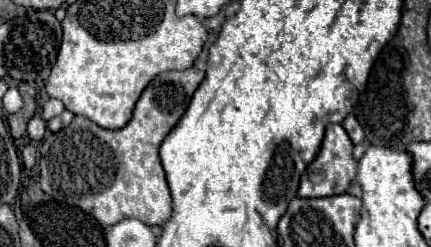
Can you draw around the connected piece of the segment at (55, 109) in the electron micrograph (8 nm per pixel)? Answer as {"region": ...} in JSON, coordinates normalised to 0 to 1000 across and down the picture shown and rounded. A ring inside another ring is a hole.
{"region":[[[114,397],[100,429],[100,486],[118,486],[123,470],[137,470],[142,453],[151,445],[151,421],[142,405],[128,405],[128,397]]]}

